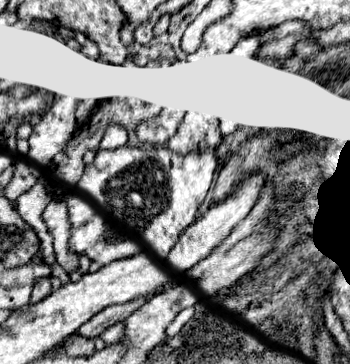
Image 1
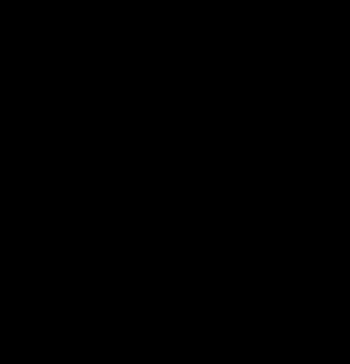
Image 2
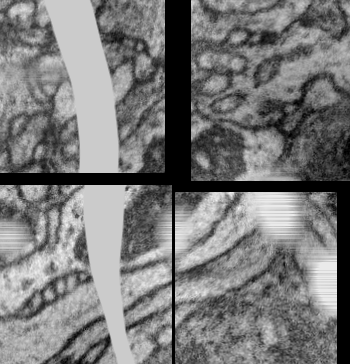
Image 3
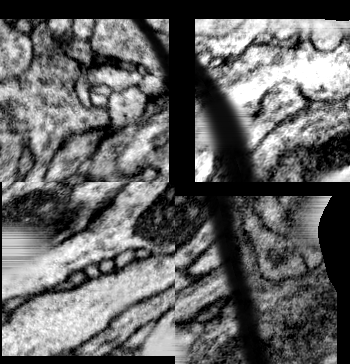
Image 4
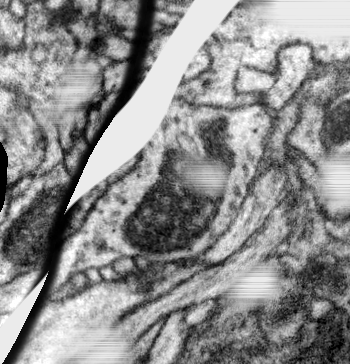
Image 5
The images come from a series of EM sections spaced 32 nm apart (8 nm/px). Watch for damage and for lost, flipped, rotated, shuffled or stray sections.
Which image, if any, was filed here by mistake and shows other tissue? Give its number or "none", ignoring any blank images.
none

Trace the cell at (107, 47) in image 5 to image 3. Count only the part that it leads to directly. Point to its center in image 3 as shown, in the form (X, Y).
(111, 54)

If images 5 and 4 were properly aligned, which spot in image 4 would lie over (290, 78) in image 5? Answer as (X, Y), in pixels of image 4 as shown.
(272, 115)

